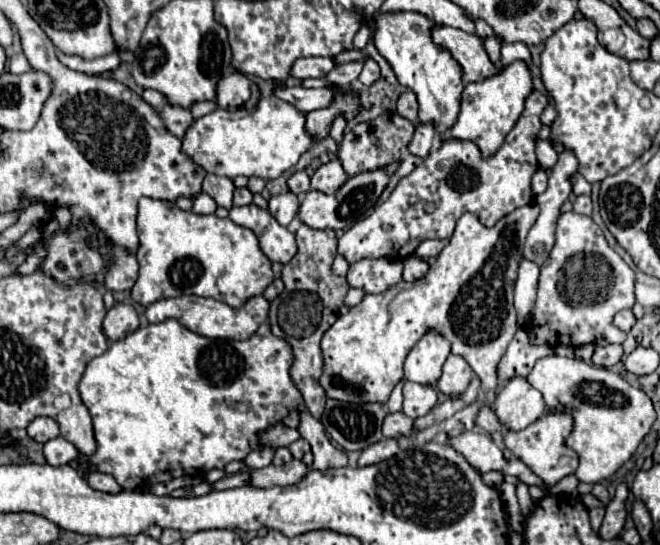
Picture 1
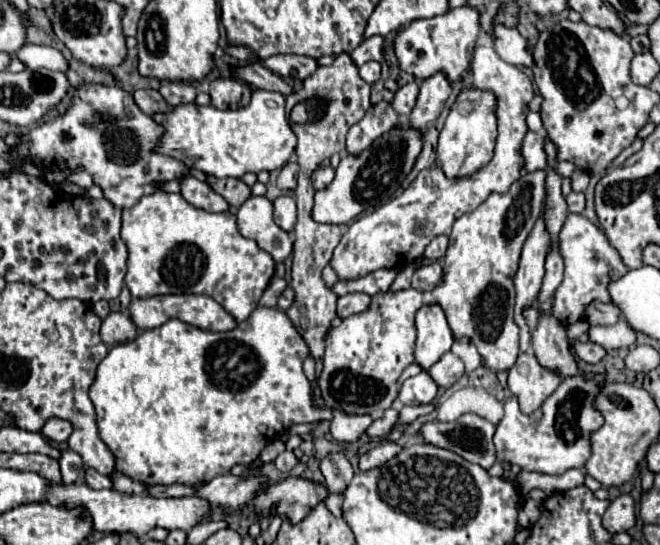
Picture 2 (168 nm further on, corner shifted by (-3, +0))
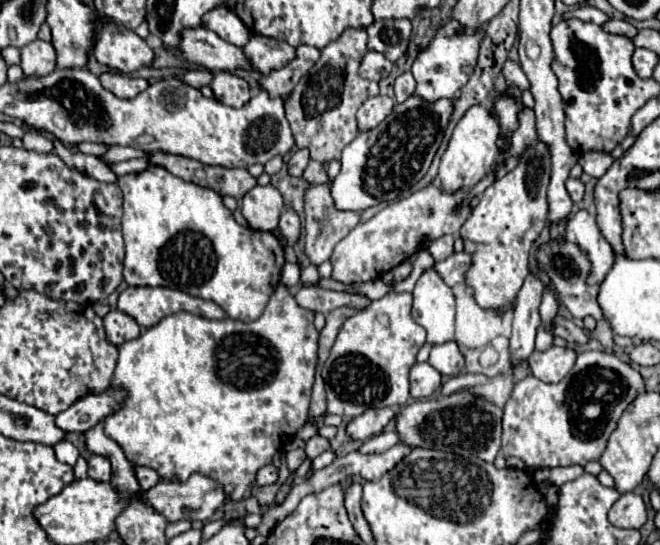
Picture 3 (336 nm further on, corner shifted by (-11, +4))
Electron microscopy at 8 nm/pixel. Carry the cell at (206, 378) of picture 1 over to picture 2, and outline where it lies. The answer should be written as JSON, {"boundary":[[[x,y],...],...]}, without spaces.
{"boundary":[[[256,308],[248,320],[240,322],[238,328],[230,330],[230,332],[206,332],[200,330],[196,326],[184,324],[176,318],[168,320],[166,324],[152,328],[152,330],[144,330],[136,340],[126,342],[126,344],[116,344],[108,356],[98,364],[96,370],[96,380],[90,386],[90,400],[96,408],[96,416],[98,416],[98,432],[102,442],[110,448],[110,452],[116,458],[116,470],[146,482],[148,486],[156,486],[156,484],[186,484],[186,486],[194,486],[198,482],[204,480],[212,480],[220,474],[228,474],[232,466],[236,464],[246,464],[246,462],[254,462],[260,454],[260,450],[276,440],[280,436],[280,432],[288,430],[292,424],[308,424],[308,422],[322,422],[322,420],[330,420],[330,412],[328,410],[318,410],[312,404],[312,394],[310,394],[310,382],[304,376],[302,370],[302,362],[308,356],[308,346],[302,340],[302,336],[296,332],[296,328],[292,326],[290,318],[274,308]]]}

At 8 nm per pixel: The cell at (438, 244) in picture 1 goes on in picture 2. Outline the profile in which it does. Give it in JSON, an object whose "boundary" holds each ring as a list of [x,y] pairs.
{"boundary":[[[436,236],[436,238],[426,246],[424,258],[428,258],[428,260],[440,260],[440,258],[446,254],[446,248],[448,248],[448,236]]]}

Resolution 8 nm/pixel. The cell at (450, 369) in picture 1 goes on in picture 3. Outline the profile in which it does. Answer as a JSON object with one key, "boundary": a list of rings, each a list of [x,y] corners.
{"boundary":[[[444,342],[440,346],[432,346],[428,362],[440,372],[448,376],[458,376],[464,366],[464,356],[456,342]]]}

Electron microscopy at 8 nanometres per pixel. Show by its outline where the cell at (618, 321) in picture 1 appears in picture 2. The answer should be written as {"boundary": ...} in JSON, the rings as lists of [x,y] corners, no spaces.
{"boundary":[[[592,302],[588,308],[586,308],[586,320],[588,324],[616,324],[620,320],[620,310],[616,310],[616,306],[612,304],[602,304],[602,302]]]}

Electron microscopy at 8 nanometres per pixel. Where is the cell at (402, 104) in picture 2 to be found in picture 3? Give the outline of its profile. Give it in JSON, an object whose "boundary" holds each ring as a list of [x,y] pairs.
{"boundary":[[[402,72],[396,82],[394,82],[394,96],[396,96],[396,102],[404,102],[408,96],[414,94],[414,88],[416,88],[416,80],[410,72]]]}

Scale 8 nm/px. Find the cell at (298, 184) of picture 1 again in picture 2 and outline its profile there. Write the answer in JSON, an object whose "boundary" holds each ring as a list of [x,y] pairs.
{"boundary":[[[288,162],[278,174],[278,188],[282,192],[292,192],[296,188],[296,176],[298,176],[298,164]]]}

